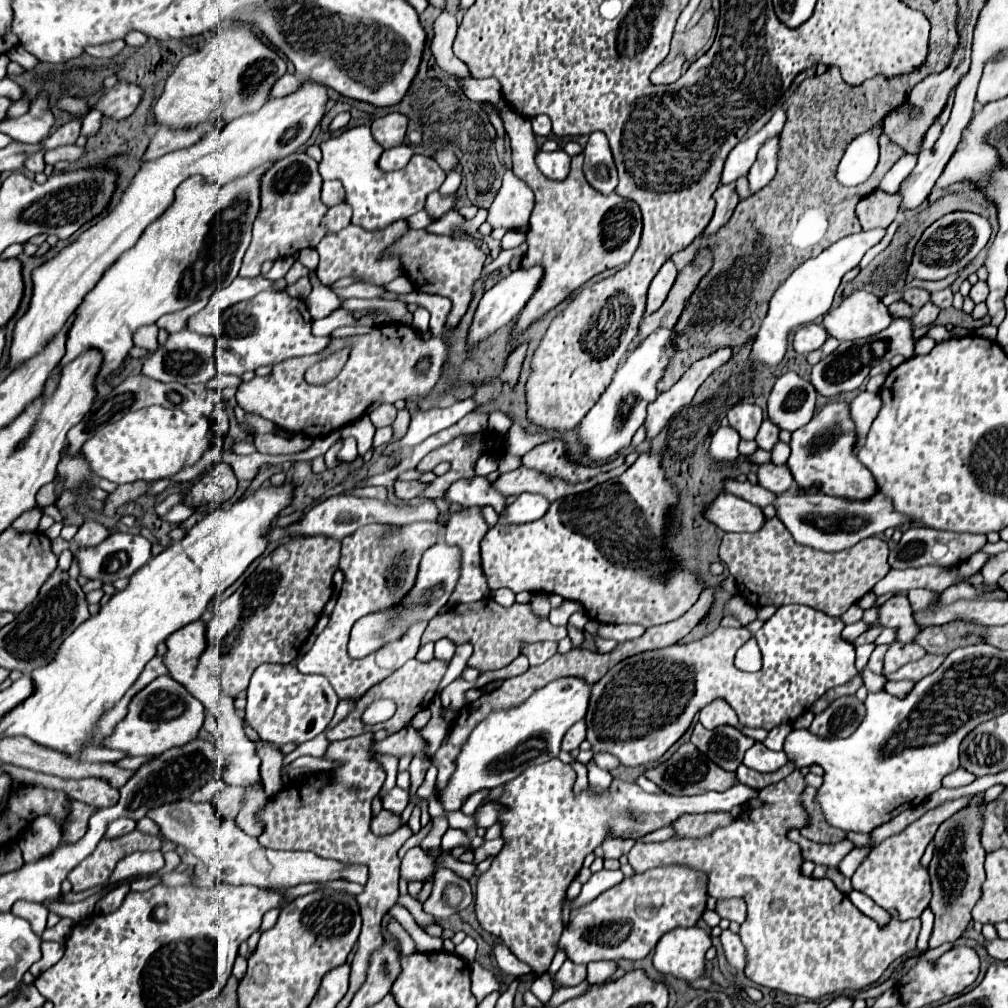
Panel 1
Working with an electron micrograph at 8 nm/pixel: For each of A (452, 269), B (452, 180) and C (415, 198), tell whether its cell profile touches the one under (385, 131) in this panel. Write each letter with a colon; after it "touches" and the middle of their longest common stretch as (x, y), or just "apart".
A: apart
B: apart
C: touches (375, 138)

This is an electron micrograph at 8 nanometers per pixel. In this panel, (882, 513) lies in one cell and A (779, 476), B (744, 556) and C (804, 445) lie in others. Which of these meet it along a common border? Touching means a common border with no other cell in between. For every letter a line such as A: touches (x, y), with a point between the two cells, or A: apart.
A: touches (785, 491)
B: touches (819, 548)
C: touches (846, 498)

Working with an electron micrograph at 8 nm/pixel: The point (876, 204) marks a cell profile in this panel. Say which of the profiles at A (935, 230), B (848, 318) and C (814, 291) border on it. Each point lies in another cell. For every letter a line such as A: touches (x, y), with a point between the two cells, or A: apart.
A: apart
B: apart
C: touches (874, 228)

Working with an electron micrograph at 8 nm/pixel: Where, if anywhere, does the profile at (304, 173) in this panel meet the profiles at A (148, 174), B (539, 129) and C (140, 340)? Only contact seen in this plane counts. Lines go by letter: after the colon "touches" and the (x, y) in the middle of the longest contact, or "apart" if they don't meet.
A: touches (285, 156)
B: apart
C: apart

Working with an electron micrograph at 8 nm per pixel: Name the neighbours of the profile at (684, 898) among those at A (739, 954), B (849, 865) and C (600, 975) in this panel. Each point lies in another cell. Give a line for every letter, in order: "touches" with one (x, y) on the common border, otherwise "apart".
A: apart
B: apart
C: touches (601, 960)

